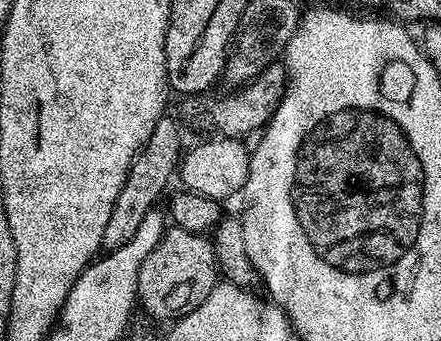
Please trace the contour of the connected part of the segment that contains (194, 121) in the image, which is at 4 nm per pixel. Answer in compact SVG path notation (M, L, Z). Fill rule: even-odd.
M271 64L261 70L251 82L241 83L231 94L222 94L213 98L210 92L200 93L185 99L182 106L181 121L203 130L206 136L221 136L224 138L242 138L252 129L263 129L274 109L282 99L282 91L286 89L286 71L281 65Z

